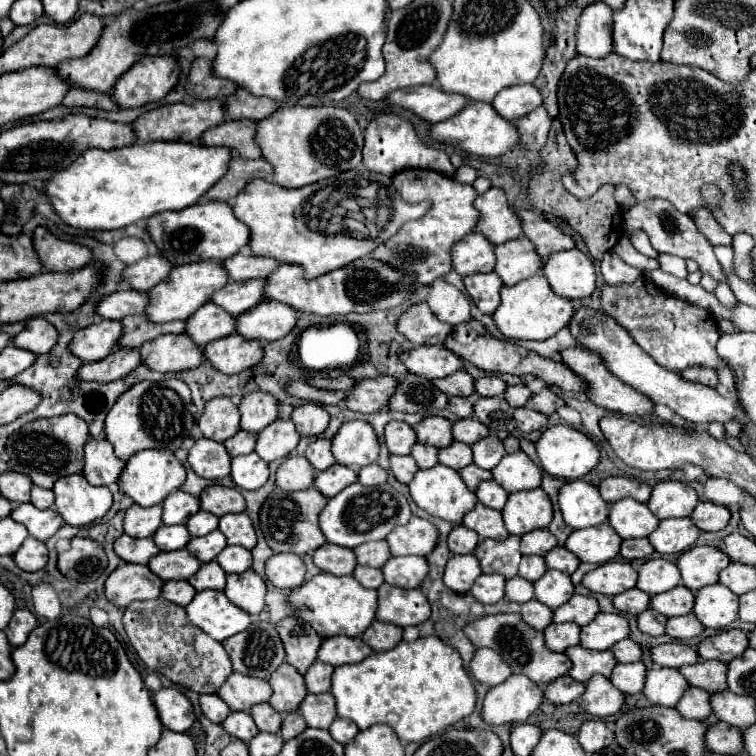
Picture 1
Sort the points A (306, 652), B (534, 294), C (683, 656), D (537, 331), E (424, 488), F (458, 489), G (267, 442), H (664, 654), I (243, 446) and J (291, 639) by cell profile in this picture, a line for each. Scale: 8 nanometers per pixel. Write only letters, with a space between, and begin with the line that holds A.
A J
B D
C H
E F
G
I

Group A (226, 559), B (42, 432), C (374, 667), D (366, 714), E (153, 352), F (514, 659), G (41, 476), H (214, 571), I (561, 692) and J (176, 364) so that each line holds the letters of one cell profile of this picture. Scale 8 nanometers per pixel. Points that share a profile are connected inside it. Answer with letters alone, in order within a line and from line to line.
A
B G
C D
E J
F
H
I

